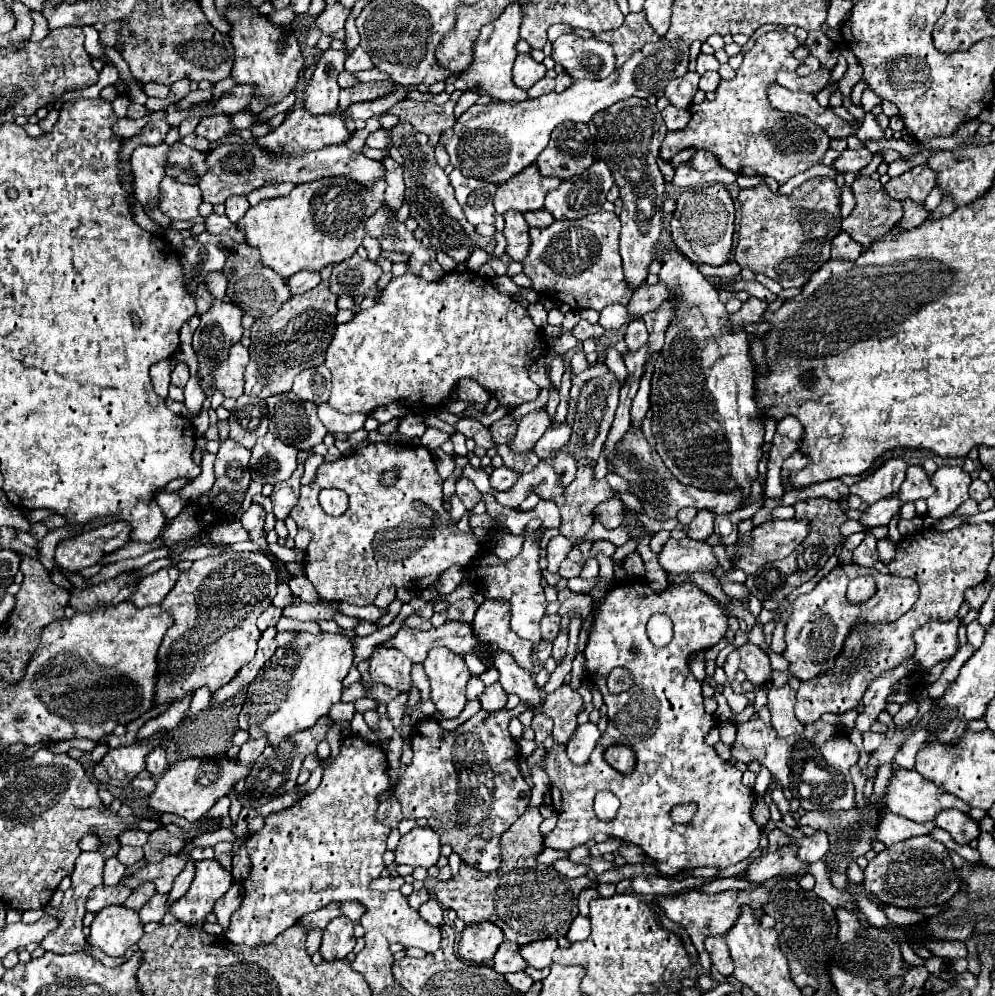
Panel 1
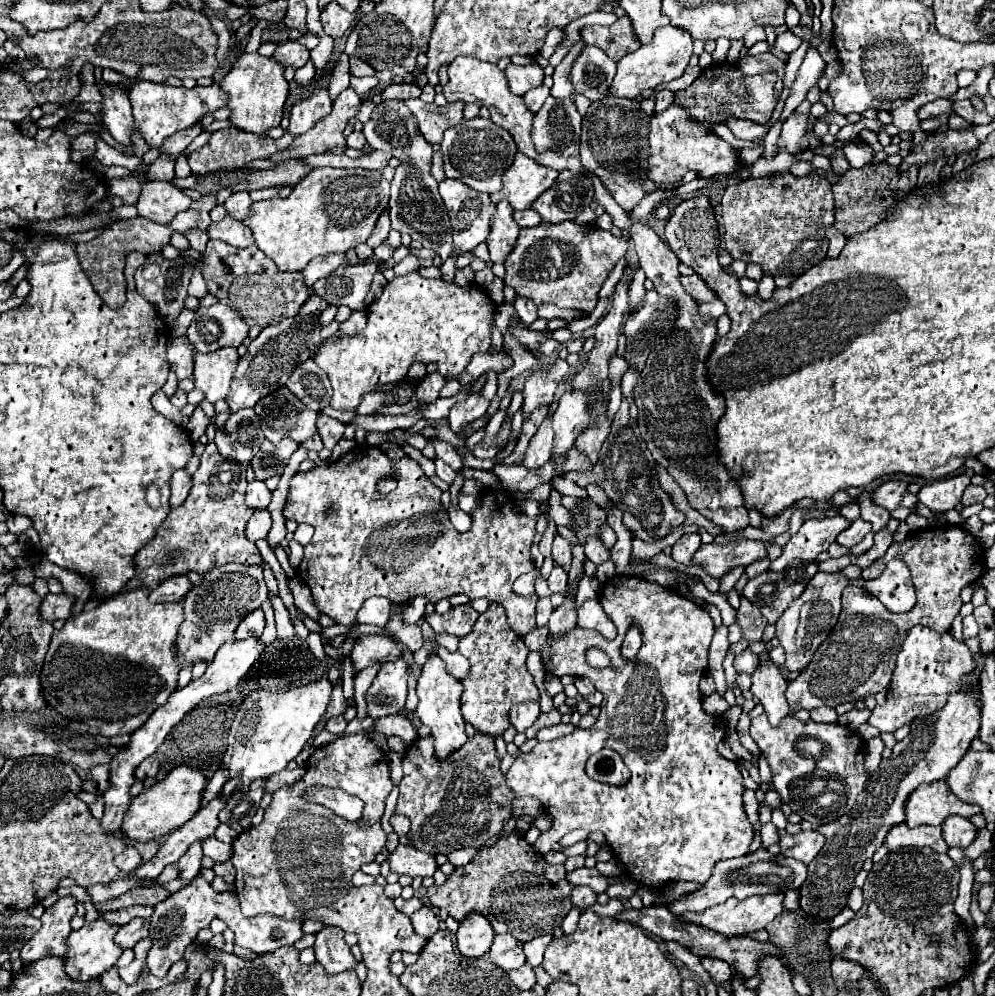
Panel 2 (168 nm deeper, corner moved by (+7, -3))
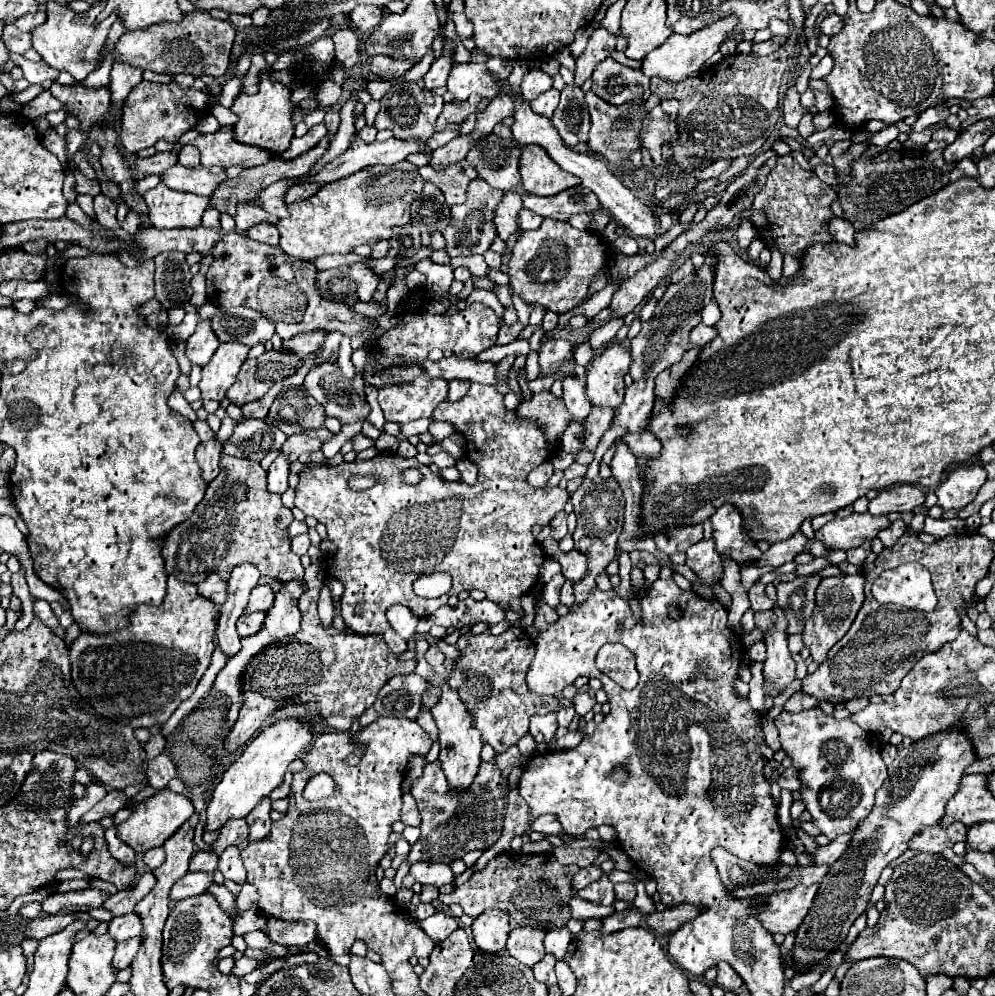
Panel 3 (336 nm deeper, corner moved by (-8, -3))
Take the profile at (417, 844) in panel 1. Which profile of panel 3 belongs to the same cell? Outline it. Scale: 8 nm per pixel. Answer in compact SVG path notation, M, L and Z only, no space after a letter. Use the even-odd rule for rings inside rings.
M416 862L410 866L410 874L416 878L416 882L432 886L452 884L454 880L450 866L444 866L442 862Z

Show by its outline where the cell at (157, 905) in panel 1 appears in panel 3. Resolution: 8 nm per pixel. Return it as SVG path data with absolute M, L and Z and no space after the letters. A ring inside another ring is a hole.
M140 936L128 938L128 940L120 942L120 944L116 946L116 954L114 954L114 958L112 958L112 966L114 966L116 970L122 970L122 968L130 966L130 962L132 962L132 958L136 956L138 950L140 950Z

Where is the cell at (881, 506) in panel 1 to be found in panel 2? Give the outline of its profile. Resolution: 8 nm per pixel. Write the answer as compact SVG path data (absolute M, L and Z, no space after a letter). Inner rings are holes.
M857 518L857 520L853 520L853 524L845 532L841 532L837 536L837 544L845 546L845 548L851 548L851 546L859 544L865 538L867 532L869 532L869 524L861 522L861 518Z

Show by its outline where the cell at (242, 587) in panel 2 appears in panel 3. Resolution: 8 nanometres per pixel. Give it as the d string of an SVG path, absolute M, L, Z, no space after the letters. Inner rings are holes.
M256 586L252 592L250 592L250 600L248 600L248 606L244 608L244 614L252 614L252 612L268 612L272 608L272 602L274 602L274 592L270 590L270 586Z

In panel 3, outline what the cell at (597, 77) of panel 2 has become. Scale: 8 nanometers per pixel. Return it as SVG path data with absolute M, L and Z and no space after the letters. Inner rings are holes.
M614 58L600 62L592 74L592 92L610 104L624 104L648 90L648 78L638 68L628 68Z

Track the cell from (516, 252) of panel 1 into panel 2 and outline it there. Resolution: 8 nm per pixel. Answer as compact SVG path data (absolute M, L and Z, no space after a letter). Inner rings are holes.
M501 200L495 214L491 216L491 232L487 236L489 254L495 264L501 264L509 250L513 250L517 234L519 226L513 222L513 208L509 206L509 202Z

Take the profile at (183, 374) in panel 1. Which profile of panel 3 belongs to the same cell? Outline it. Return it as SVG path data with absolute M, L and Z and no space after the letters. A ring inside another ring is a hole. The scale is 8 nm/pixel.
M204 320L204 322L200 322L200 326L196 328L196 332L186 340L186 358L188 358L192 364L206 366L218 346L220 346L220 342L218 342L218 338L212 334L210 322Z

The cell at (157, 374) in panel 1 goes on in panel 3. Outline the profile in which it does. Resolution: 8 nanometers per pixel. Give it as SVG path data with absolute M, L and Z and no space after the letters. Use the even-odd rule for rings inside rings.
M174 390L174 392L170 394L170 398L168 398L168 406L170 406L174 412L186 416L190 422L196 422L196 420L198 420L196 412L190 408L190 404L186 402L186 398L184 398L178 390Z

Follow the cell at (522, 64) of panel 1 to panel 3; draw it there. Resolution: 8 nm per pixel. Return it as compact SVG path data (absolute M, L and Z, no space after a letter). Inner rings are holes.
M530 70L530 72L526 72L520 90L522 90L522 96L526 100L536 100L540 94L548 92L552 88L552 84L554 84L554 78L548 76L546 72Z

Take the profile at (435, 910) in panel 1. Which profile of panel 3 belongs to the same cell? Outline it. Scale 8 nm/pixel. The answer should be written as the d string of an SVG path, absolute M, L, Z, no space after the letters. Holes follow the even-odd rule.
M438 910L436 914L428 916L426 920L420 922L422 930L434 940L434 942L442 942L444 938L448 938L456 928L458 928L458 920L452 918L450 914Z

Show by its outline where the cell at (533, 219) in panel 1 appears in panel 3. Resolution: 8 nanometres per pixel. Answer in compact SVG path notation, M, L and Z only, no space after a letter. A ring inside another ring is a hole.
M520 210L520 216L518 216L518 226L522 230L536 230L540 224L542 224L544 218L540 218L538 214L532 214L530 210Z

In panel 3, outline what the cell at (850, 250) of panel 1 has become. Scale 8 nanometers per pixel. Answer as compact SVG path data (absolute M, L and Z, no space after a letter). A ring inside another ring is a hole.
M832 218L828 222L828 230L830 230L830 234L834 236L836 242L842 242L842 244L848 244L848 246L856 244L856 240L854 240L856 230L854 230L854 226L850 222L846 222L842 218Z

